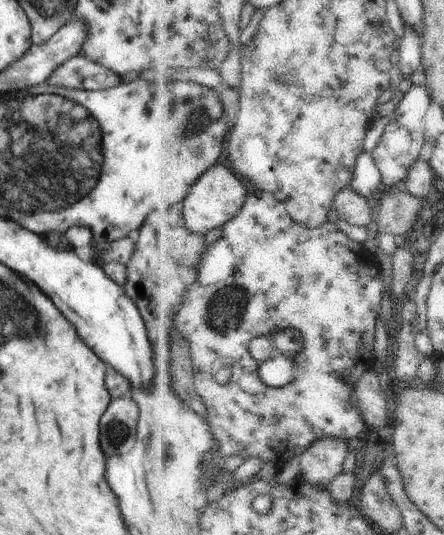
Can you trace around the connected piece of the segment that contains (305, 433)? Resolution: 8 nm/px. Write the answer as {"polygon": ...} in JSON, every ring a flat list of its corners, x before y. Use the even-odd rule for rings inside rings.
{"polygon":[[258,188,256,193,248,198,248,203,244,206,240,215,236,216,236,219,224,228,222,238,204,252,201,264,193,279,189,282,188,292,182,302,183,308,177,315,176,322,174,322,173,332,182,332,186,342,190,342,196,372,196,390,208,406,210,426,212,426,218,442,217,453,222,458,230,458,230,456,242,456,246,460,259,458,264,464,271,462,279,468,290,462,294,456,303,457,312,448,312,444,316,443,316,440,342,438,342,440,348,442,352,438,360,438,363,435,367,424,361,410,352,405,352,396,354,396,356,390,354,383,359,375,364,376,368,370,373,370,373,365,376,362,376,319,382,318,382,300,384,300,384,294,386,294,386,284,384,284,384,276,381,272,382,266,379,254,372,254,370,250,364,248,364,245,364,243,352,240,346,232,342,232,338,228,334,221,316,229,301,224,292,217,287,205,280,201,276,194],[290,326,300,328,304,332,306,350,300,332,290,328],[272,330,274,332,284,330,284,332,275,334,274,340,272,340,275,344,270,344,266,337,258,337,260,334,270,334],[301,349,304,352,298,356,298,362,306,364,308,368,303,368,292,360,294,355,300,352],[258,361,264,361,266,364,262,364,262,368,260,368]]}

